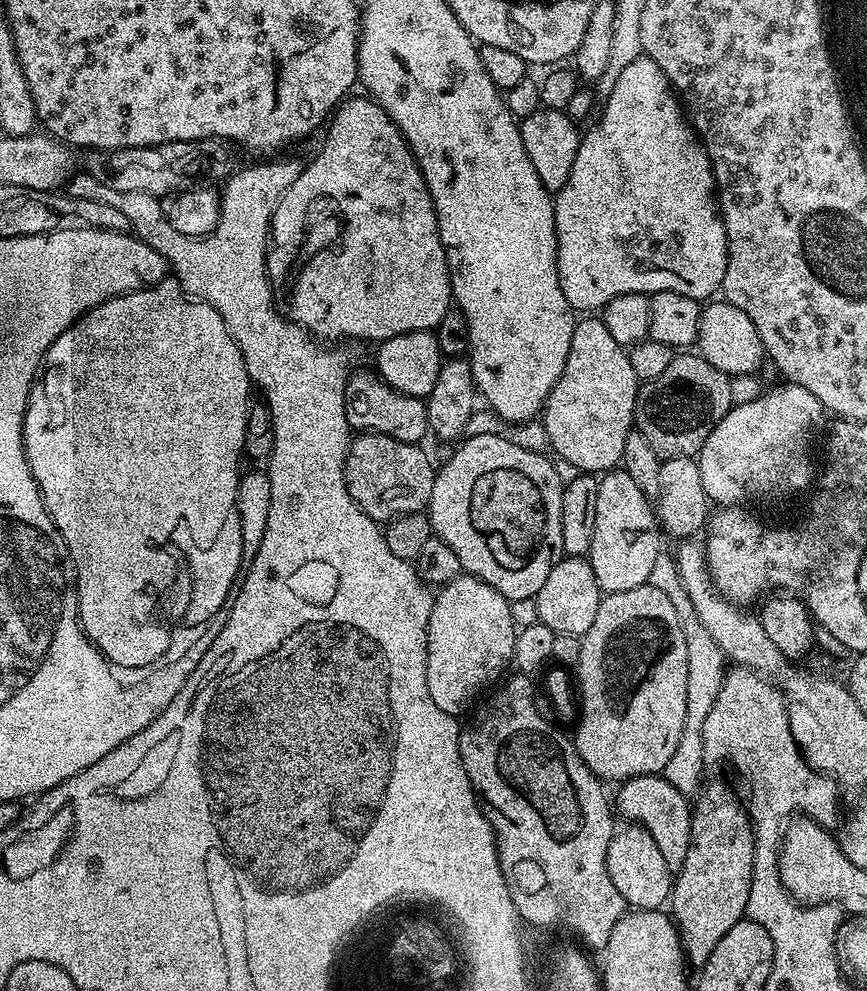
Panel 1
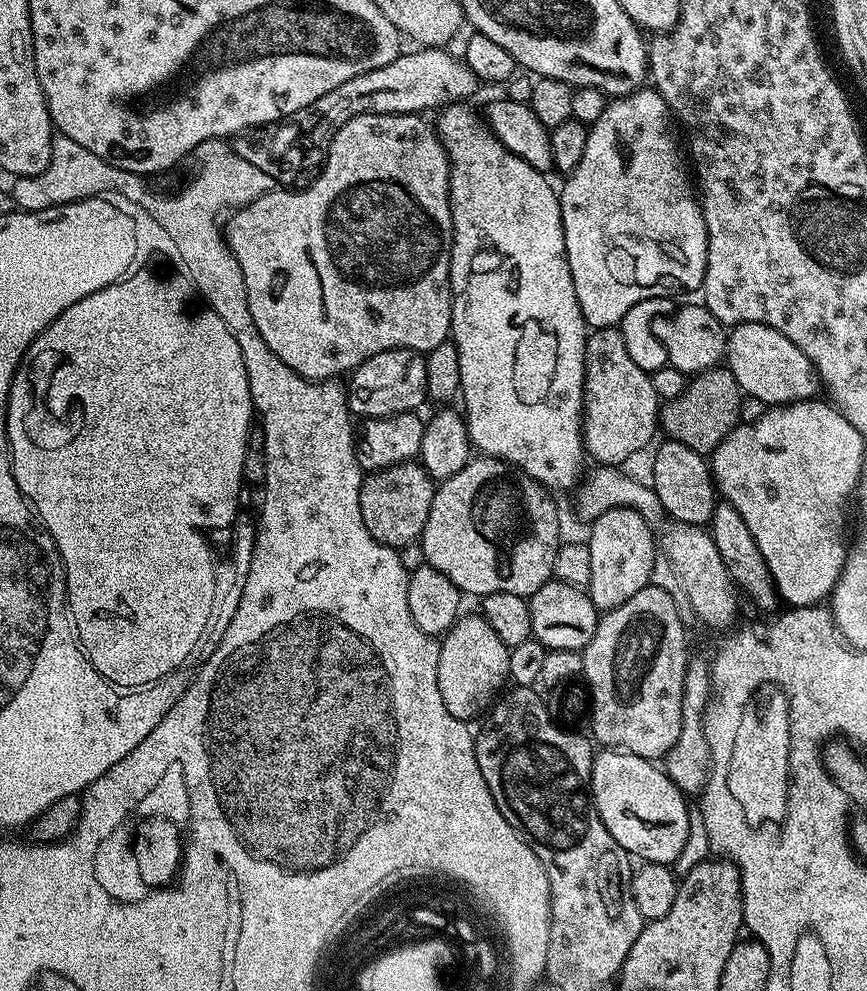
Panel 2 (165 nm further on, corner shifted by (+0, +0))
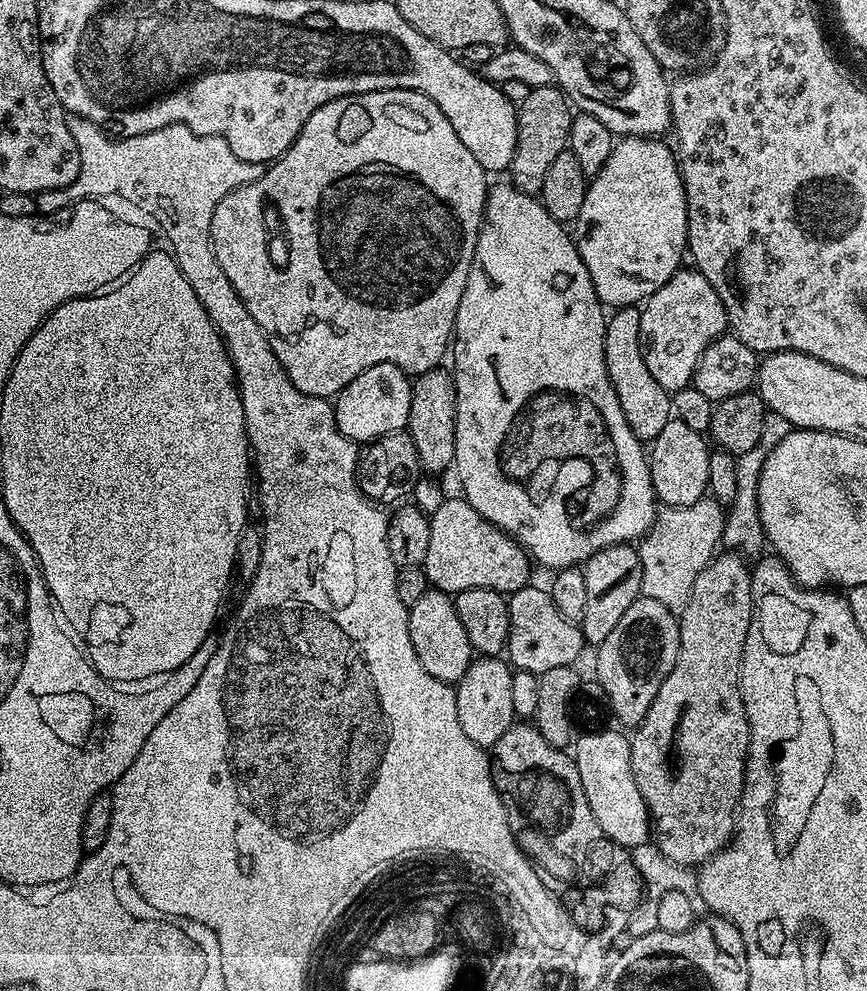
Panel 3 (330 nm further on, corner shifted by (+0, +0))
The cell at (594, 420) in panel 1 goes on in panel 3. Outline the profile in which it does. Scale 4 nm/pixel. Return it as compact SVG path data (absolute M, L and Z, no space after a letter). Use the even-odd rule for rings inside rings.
M633 306L630 308L617 308L607 317L606 338L604 339L604 349L606 350L606 370L610 374L610 382L618 394L618 402L622 406L622 414L626 414L626 422L630 430L634 430L636 437L641 442L651 442L658 434L662 434L662 426L673 419L672 396L663 388L658 386L658 381L650 374L649 367L646 366L644 348L640 344L640 308Z

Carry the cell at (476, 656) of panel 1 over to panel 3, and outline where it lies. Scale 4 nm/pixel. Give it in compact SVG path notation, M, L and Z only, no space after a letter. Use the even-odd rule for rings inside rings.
M480 656L473 659L466 674L455 685L458 702L458 723L470 742L485 750L495 749L498 738L517 719L514 710L513 669L503 659L495 656Z

